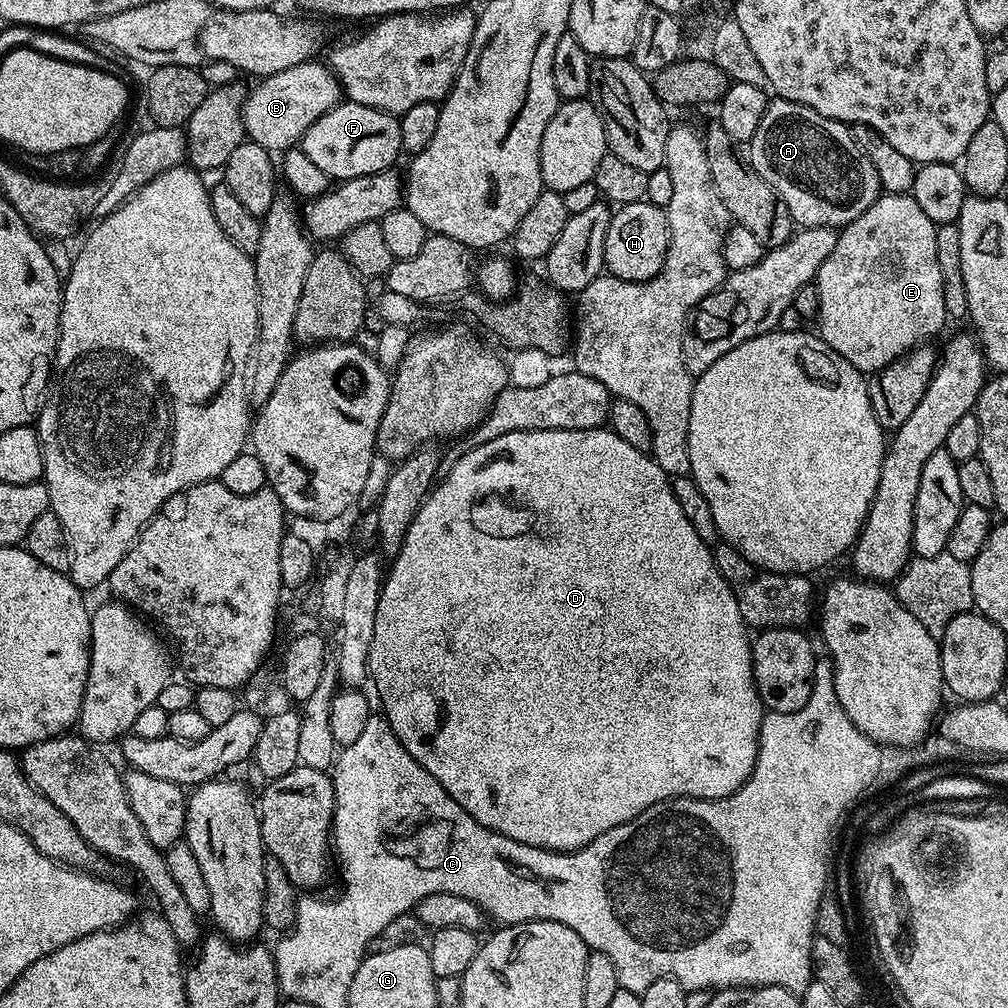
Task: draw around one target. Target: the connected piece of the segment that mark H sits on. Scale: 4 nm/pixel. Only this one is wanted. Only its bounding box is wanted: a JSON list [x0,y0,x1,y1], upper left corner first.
[604,199,670,284]

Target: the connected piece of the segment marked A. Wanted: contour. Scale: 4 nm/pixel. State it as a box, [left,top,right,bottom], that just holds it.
[746,98,882,230]

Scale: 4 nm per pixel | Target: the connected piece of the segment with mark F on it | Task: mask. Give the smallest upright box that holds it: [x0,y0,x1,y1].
[302,102,402,181]

